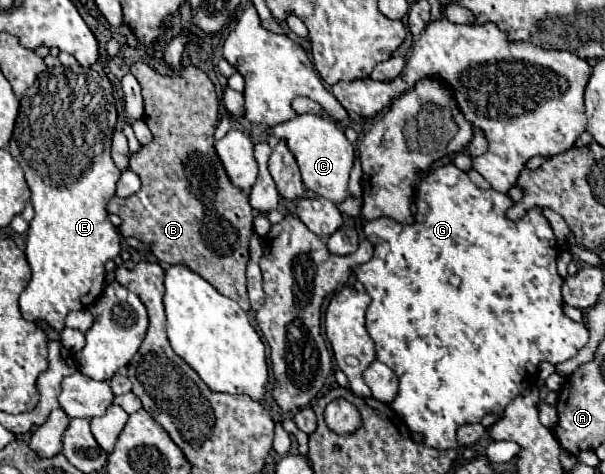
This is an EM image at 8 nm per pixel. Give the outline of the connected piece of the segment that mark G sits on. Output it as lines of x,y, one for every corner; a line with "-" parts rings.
454,164
436,168
428,172
420,186
416,196
416,222
414,224
400,224
392,218
376,218
364,224
364,236
374,246
374,256
370,262
356,268
356,278
364,284
366,292
370,294
372,302
366,310
366,328
370,338
376,344
376,358
390,366
400,380
400,392
398,398
392,402
394,412
406,422
406,426
412,432
424,434
424,444
444,450
444,448
456,448
456,430
464,424
480,422
486,414
502,416
506,404
514,400
522,390
534,386
538,364
542,360
548,360
550,364
560,364
568,358
572,358
588,340
588,328
584,322
574,322
564,314
564,300
562,300
562,284
564,278
556,270
556,258
558,258
558,242
552,232
550,222
542,214
542,208
530,208
520,220
510,220
506,212
514,206
514,202
508,198
508,194
496,192
492,188
482,190
478,188
464,170
458,170

